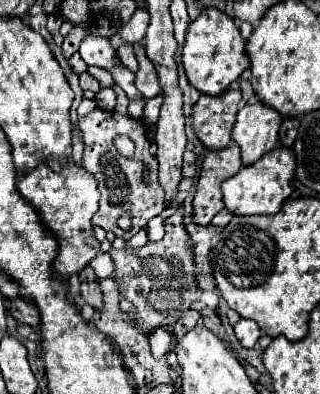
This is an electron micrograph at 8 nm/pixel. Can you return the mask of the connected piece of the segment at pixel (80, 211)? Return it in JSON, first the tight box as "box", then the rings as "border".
{"box":[18,161,100,279],"border":[[[68,161],[60,173],[54,173],[48,167],[36,167],[32,173],[24,175],[18,181],[18,193],[36,209],[47,227],[56,237],[59,249],[52,269],[62,279],[78,275],[100,251],[100,243],[94,237],[92,217],[98,211],[100,193],[96,187],[96,179],[84,171],[84,167]]]}

